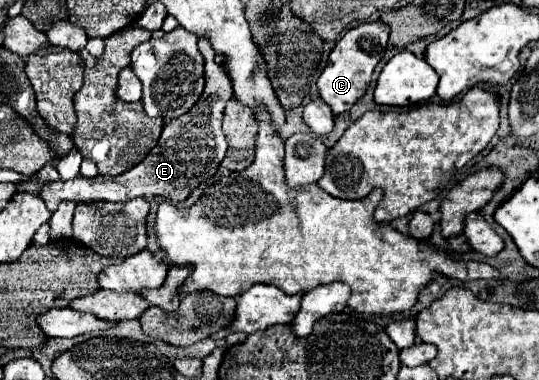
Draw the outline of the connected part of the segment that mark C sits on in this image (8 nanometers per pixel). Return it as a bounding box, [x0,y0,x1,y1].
[318,21,390,115]

